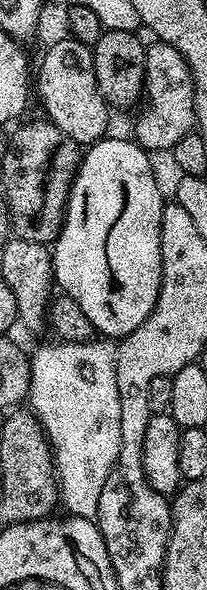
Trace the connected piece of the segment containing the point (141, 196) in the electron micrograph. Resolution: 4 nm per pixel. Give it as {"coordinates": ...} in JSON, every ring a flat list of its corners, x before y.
{"coordinates":[[111,138,98,139,82,152,75,179,71,182,63,228,55,238,51,257,58,290,81,305,85,317,89,317,100,336,118,341,144,323,149,313,153,313,153,305,157,305,163,276,161,213,165,200,153,179,148,152,130,138]]}

